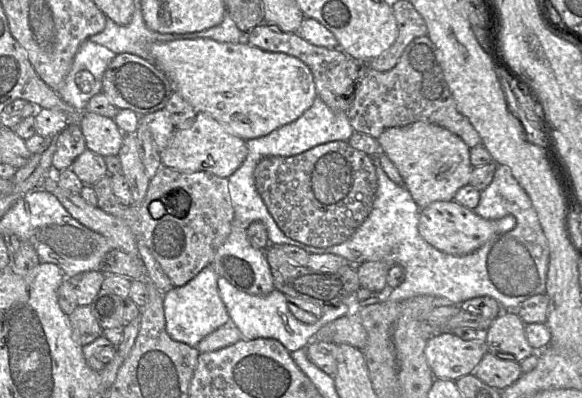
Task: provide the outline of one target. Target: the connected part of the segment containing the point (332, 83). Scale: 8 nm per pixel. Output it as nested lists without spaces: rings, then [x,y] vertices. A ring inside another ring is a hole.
[[[267,22],[255,26],[247,33],[247,43],[269,52],[282,52],[304,62],[312,71],[316,94],[334,111],[346,112],[354,99],[358,72],[362,62],[356,61],[340,48],[316,46],[301,38],[297,32],[283,32]]]

